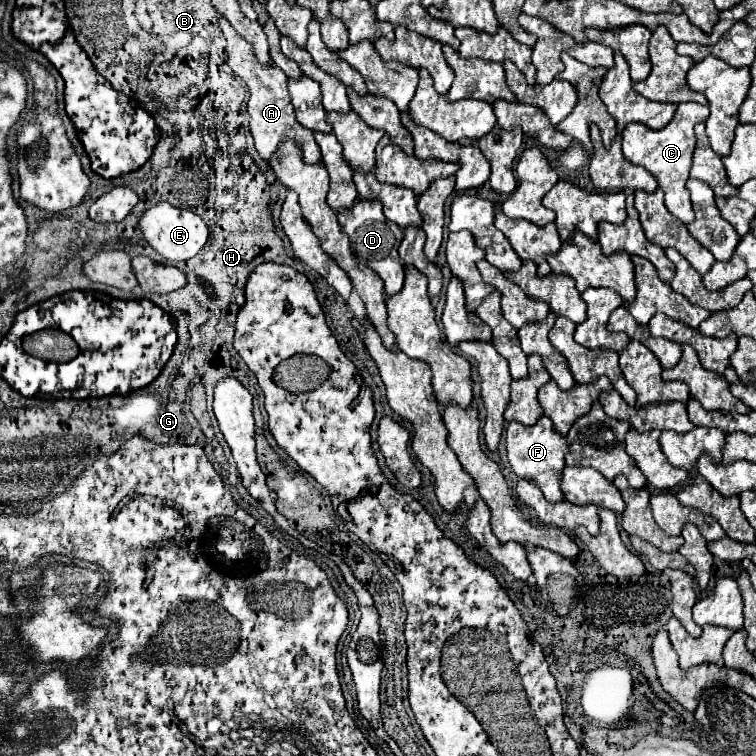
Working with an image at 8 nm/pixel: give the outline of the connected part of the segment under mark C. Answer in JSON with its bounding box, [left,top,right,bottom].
[622,102,708,224]

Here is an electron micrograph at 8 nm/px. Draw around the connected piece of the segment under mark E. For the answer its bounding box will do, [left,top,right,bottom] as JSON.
[140,202,208,262]

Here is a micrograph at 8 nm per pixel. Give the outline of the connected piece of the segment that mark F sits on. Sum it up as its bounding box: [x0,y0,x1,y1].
[506,416,568,502]

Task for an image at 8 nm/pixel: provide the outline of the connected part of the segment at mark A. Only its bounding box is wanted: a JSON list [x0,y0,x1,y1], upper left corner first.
[220,18,322,164]

